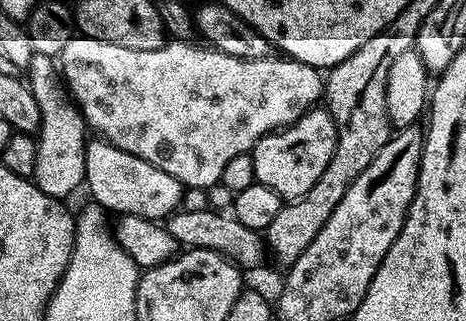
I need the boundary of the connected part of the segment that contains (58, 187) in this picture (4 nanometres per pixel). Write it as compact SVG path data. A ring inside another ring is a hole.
M35 54L30 58L29 75L28 86L35 95L41 121L36 141L38 164L32 179L46 195L62 201L65 200L65 195L72 194L77 187L81 188L86 178L84 165L88 142L86 119L82 116L78 104L74 102L53 58Z

